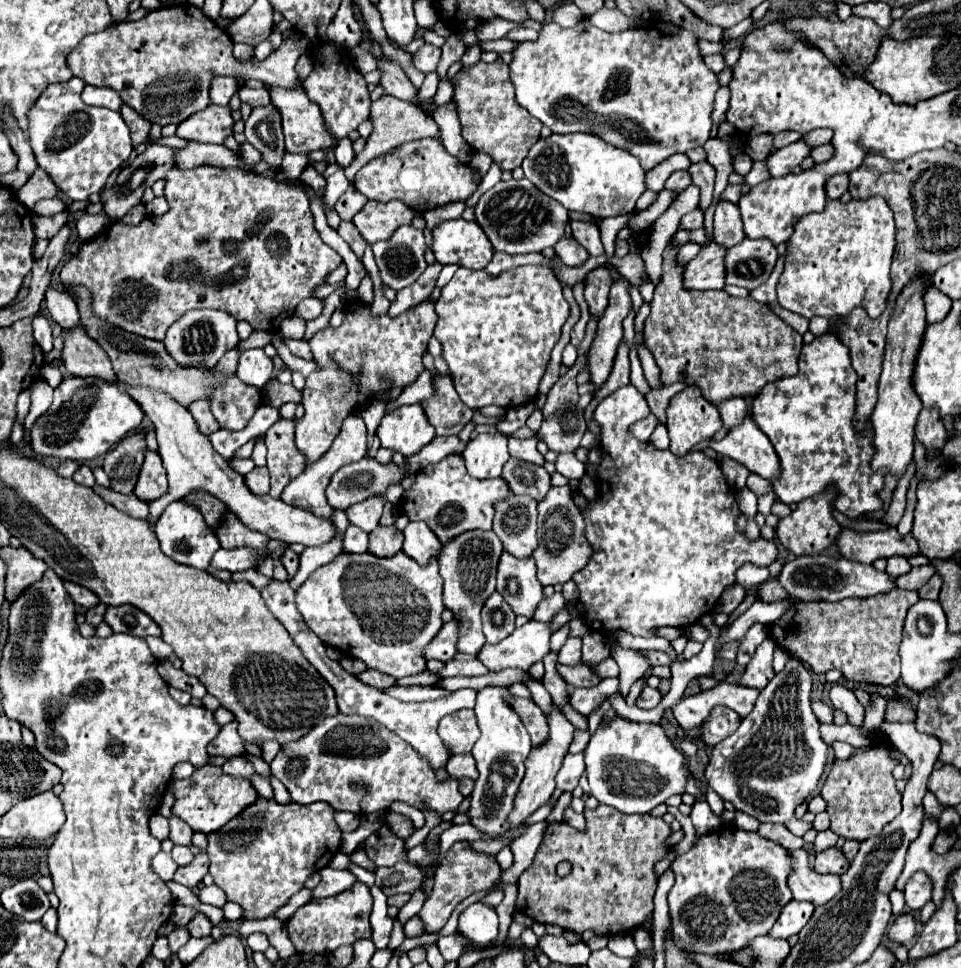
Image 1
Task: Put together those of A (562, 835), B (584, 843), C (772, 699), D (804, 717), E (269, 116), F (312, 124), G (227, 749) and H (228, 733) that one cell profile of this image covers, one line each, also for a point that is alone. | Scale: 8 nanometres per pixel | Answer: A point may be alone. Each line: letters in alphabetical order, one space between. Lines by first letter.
A B
C D
E
F
G H

